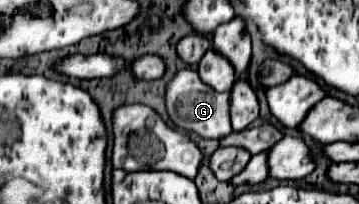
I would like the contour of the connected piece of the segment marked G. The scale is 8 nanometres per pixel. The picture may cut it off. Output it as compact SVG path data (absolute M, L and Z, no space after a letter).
M184 68L180 70L174 80L168 84L166 90L166 108L170 114L170 122L176 128L184 128L188 132L196 132L202 138L224 138L232 132L230 126L230 92L216 94L216 90L210 90L200 78L196 70Z

